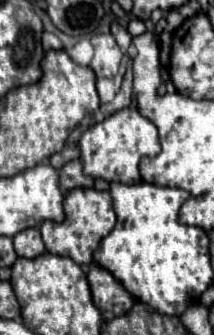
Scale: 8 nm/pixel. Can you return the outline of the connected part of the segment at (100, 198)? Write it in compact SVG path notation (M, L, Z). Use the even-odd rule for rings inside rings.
M73 189L65 197L65 221L63 223L43 223L41 225L41 237L45 243L45 249L53 255L63 255L79 265L93 261L93 251L99 247L99 241L109 235L109 231L115 227L115 211L113 201L107 191L97 189Z

